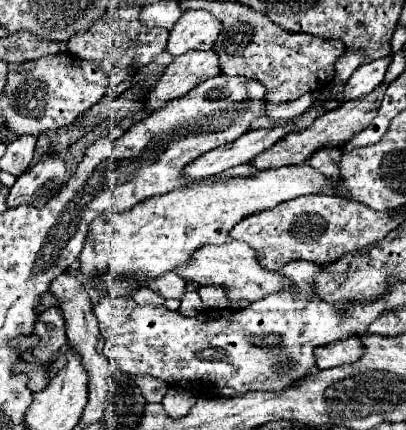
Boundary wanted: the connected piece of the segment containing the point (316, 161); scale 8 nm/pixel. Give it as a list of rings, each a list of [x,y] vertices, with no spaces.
[[[322,147],[320,151],[314,151],[306,163],[318,171],[324,171],[324,175],[336,175],[336,161],[340,161],[340,155],[340,147]]]

